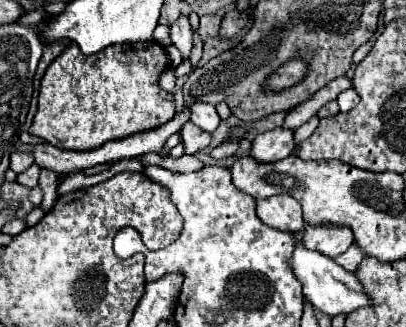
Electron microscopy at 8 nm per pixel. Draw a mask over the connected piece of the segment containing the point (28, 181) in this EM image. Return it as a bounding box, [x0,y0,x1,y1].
[18,164,40,188]

